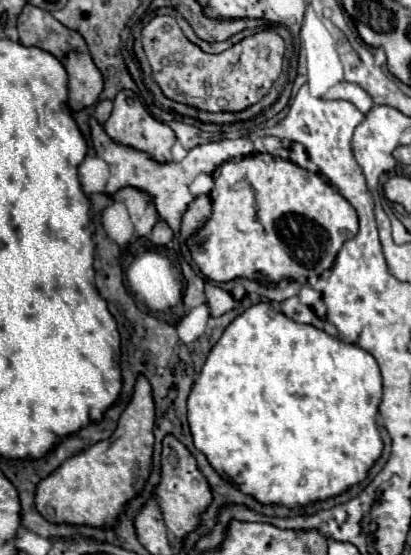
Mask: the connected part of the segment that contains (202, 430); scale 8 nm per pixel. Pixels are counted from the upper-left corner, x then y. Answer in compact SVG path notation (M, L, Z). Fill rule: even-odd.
M259 302L251 308L247 308L245 312L241 312L223 330L219 342L211 348L211 352L197 376L197 382L193 384L193 388L189 392L187 406L189 406L189 426L191 426L195 446L207 456L211 466L221 476L227 476L241 492L255 496L261 504L283 504L289 508L299 508L309 502L325 500L333 494L341 494L343 490L347 490L349 486L357 484L359 480L363 480L367 476L369 468L377 462L377 458L381 456L381 450L383 450L383 442L381 442L381 436L379 436L379 430L375 424L379 402L381 402L381 372L379 372L375 358L367 350L363 350L355 344L343 342L339 338L333 338L327 332L323 332L311 324L293 322L283 312L275 310L269 302Z

